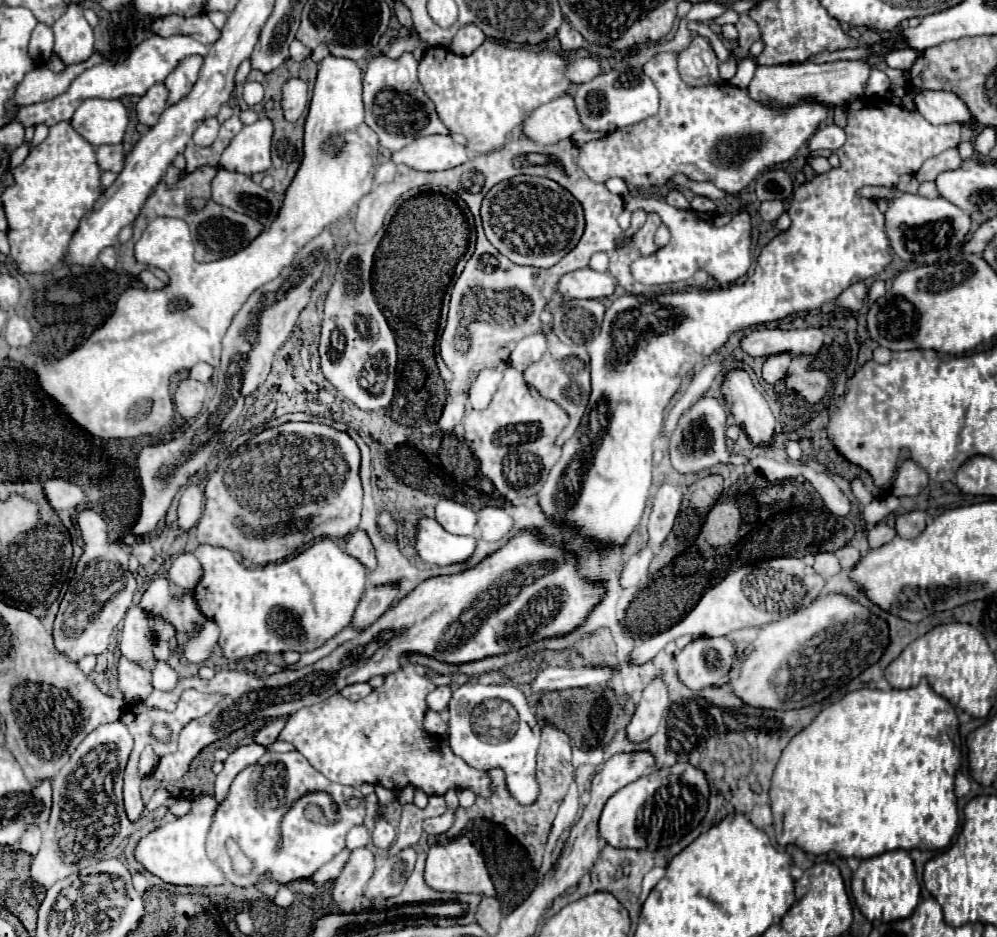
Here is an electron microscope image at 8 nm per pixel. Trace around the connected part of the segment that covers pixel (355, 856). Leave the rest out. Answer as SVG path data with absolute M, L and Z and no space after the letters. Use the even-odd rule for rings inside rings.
M361 847L353 849L351 857L337 877L333 887L333 901L339 913L357 913L363 909L363 889L375 871L375 855Z

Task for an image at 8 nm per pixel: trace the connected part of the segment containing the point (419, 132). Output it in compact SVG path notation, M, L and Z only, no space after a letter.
M403 53L399 59L389 59L385 55L375 57L363 73L363 101L367 125L377 133L381 147L389 151L399 151L417 137L447 133L443 123L437 119L431 99L423 93L417 79L417 61L411 53Z

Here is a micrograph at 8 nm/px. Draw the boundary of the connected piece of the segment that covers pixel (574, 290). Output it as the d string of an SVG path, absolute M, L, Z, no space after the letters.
M589 267L567 273L559 283L559 291L565 299L603 299L611 297L615 293L615 287L617 279L609 271L599 273Z

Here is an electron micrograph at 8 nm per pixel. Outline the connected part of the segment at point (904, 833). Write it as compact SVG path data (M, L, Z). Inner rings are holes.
M925 679L919 681L917 687L911 689L889 689L889 691L879 691L879 689L859 689L859 691L851 691L847 693L841 701L825 707L817 719L813 719L813 723L809 727L805 727L805 731L797 733L789 745L785 747L775 773L771 780L769 797L771 799L771 808L774 815L775 823L780 823L783 827L782 832L777 837L777 842L781 846L795 845L805 853L813 853L813 855L823 855L829 851L835 851L841 857L855 857L855 859L869 859L873 855L881 855L885 851L895 851L895 849L921 849L921 851L939 851L945 849L959 825L959 817L957 817L957 797L953 793L953 781L955 781L955 773L961 765L961 751L953 745L953 741L949 739L949 727L945 723L947 717L947 709L949 709L949 701L943 699L941 695L937 695L929 683Z

